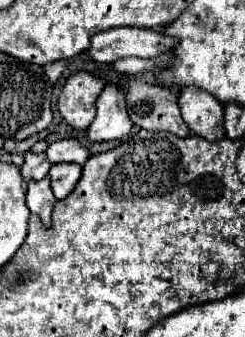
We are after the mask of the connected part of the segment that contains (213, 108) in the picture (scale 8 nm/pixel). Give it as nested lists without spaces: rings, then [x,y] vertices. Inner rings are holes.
[[[183,89],[179,95],[179,109],[191,131],[207,141],[221,141],[223,129],[223,105],[209,97],[203,89]]]

